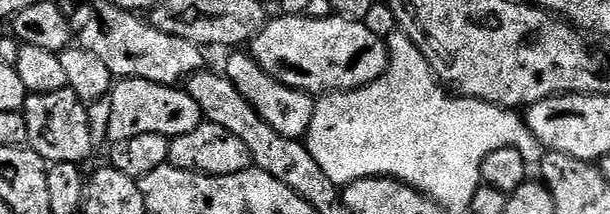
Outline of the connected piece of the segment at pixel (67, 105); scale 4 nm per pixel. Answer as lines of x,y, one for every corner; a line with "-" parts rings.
69,86
59,89
59,93
26,94
23,114
27,121
28,146
35,153
39,153
39,157
43,157
46,164
75,163
81,165
84,164
84,159
95,150
95,144
91,137
88,106

